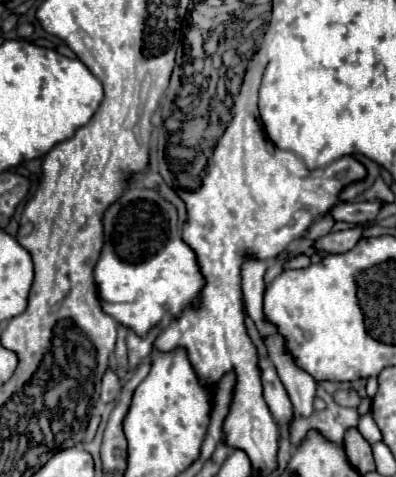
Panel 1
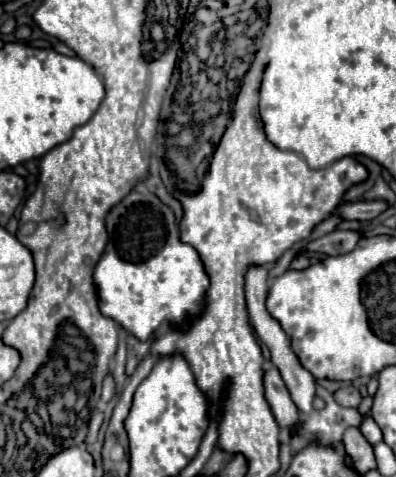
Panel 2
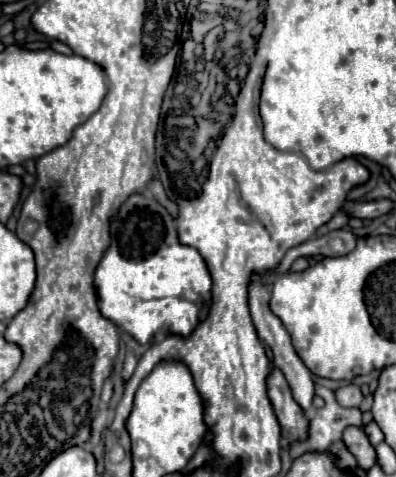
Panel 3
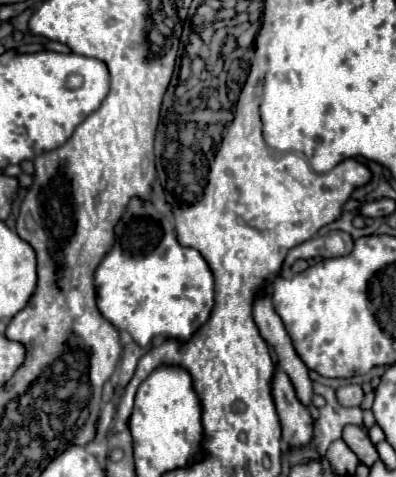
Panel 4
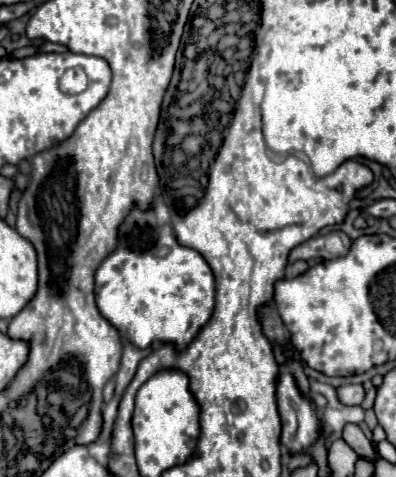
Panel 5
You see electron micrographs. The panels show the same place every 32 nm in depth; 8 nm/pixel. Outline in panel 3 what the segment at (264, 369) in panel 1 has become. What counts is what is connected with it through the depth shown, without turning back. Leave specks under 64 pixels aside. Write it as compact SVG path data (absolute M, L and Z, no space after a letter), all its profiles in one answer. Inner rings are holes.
M270 368L270 376L266 380L268 398L276 412L276 418L286 432L288 440L304 440L308 430L308 420L304 418L302 408L294 402L292 392L284 380L284 374L278 368Z

